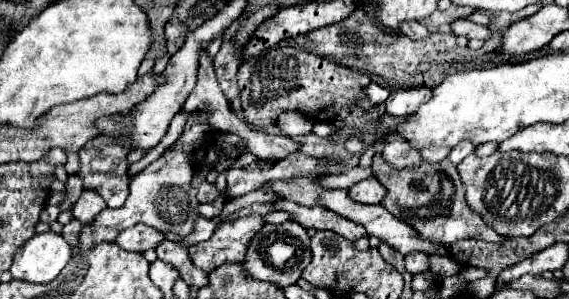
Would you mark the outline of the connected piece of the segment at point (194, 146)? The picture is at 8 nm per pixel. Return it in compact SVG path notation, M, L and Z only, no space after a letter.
M195 110L193 114L189 114L189 120L183 126L183 134L179 136L179 140L171 148L167 148L163 152L163 156L159 156L145 170L141 170L139 174L135 174L131 178L129 196L127 196L125 204L117 210L105 208L103 212L99 212L93 218L91 224L83 226L77 246L73 246L73 256L87 254L101 242L115 242L115 238L119 236L121 230L125 230L137 222L153 226L161 232L177 234L181 238L191 234L195 228L195 220L199 218L199 210L197 210L199 202L197 202L195 188L191 186L191 180L195 176L193 158L209 132L211 132L211 124L209 124L209 114L205 110Z

